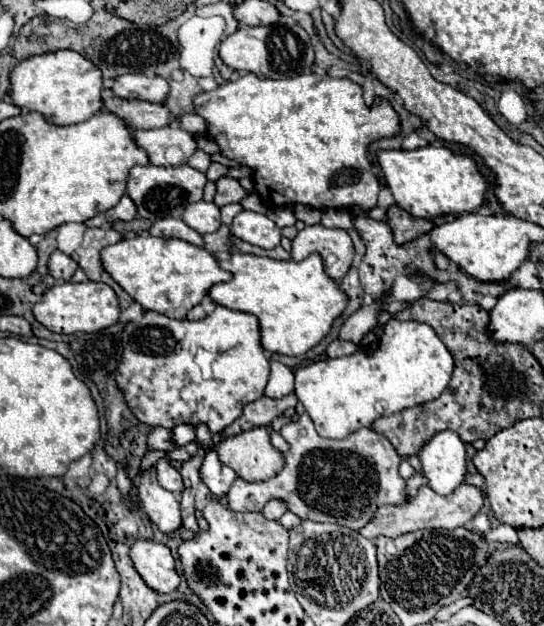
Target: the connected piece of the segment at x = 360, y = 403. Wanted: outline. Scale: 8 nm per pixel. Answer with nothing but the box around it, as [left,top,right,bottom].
[297,319,453,439]

